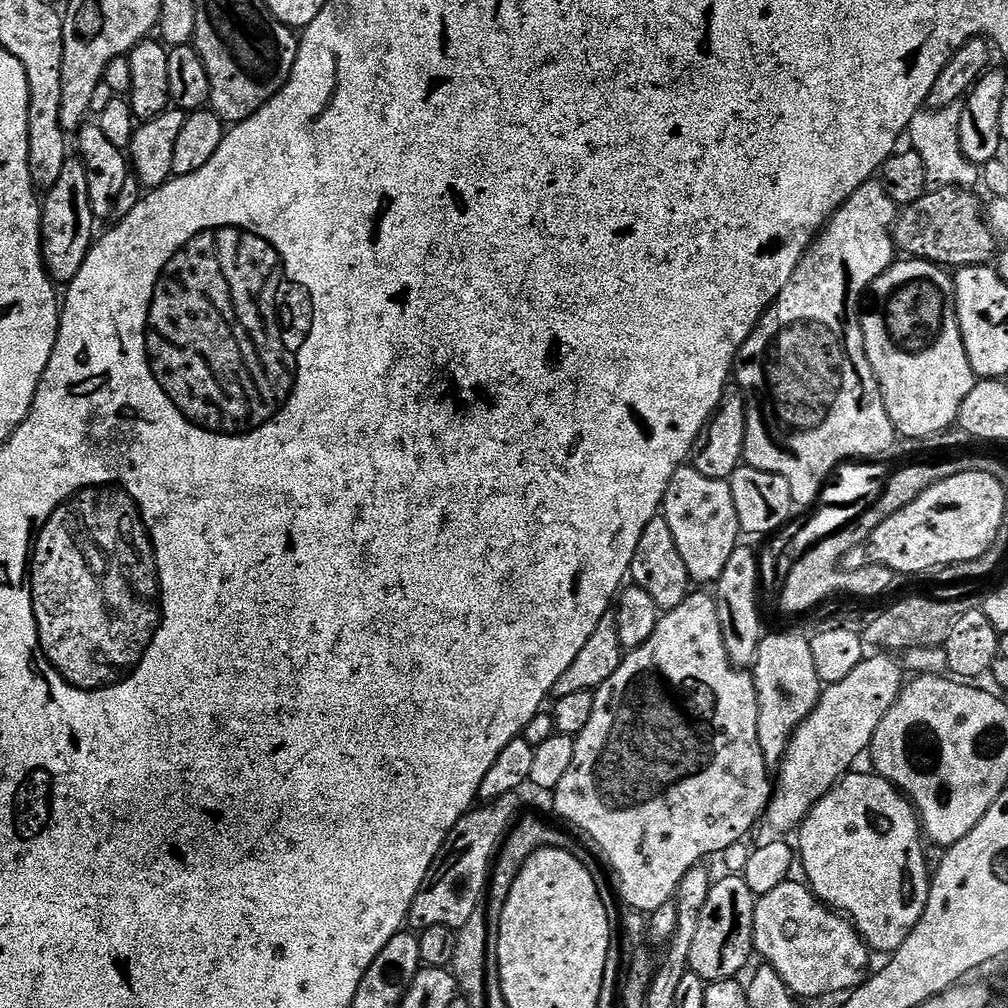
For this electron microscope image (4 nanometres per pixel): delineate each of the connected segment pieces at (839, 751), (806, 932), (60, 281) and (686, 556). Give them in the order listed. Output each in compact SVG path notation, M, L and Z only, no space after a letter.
M880 654L869 655L858 666L854 666L854 671L846 674L846 678L837 684L829 684L820 693L818 706L798 726L794 738L790 742L790 750L786 752L784 763L778 769L778 775L774 780L774 791L772 799L768 801L766 813L766 824L773 828L773 833L788 834L791 830L799 829L800 823L810 814L810 810L817 804L826 793L829 792L840 781L841 776L848 775L853 771L856 759L860 755L867 753L872 747L872 739L882 722L882 718L894 706L894 702L900 696L900 690L906 683L906 676L903 671L884 672L884 660Z
M789 878L765 902L757 903L753 949L799 999L849 993L868 978L871 951L847 917L822 904L805 883L798 882Z
M70 158L62 166L62 175L52 188L47 189L40 210L40 246L44 267L57 285L66 286L82 270L82 262L94 243L92 236L92 203L88 189L88 171L83 160Z
M682 466L674 478L670 478L670 486L666 486L662 515L670 522L678 554L682 554L682 562L686 562L689 581L696 583L697 580L700 586L715 585L742 539L738 510L734 510L734 494L730 494L728 480L706 478L706 474L698 474L696 468Z

